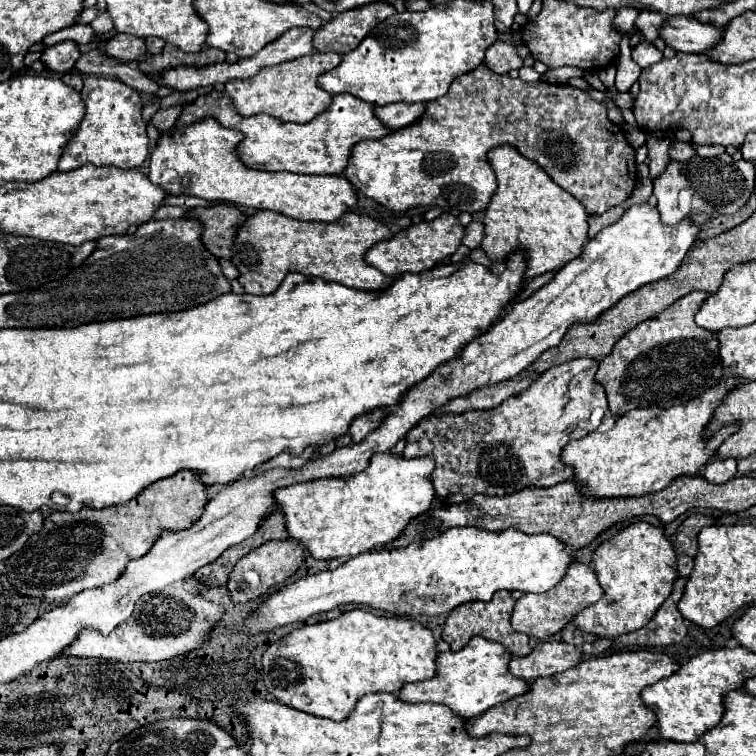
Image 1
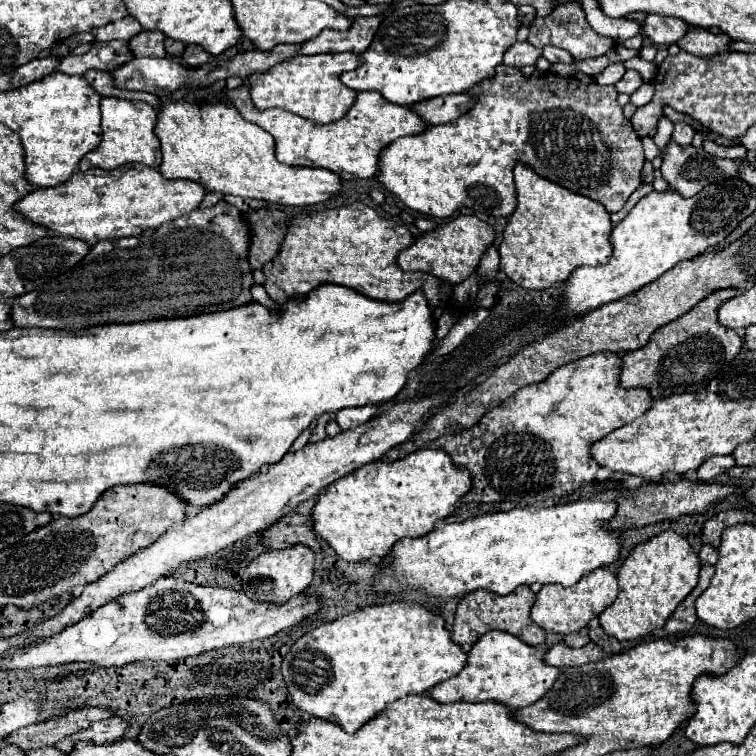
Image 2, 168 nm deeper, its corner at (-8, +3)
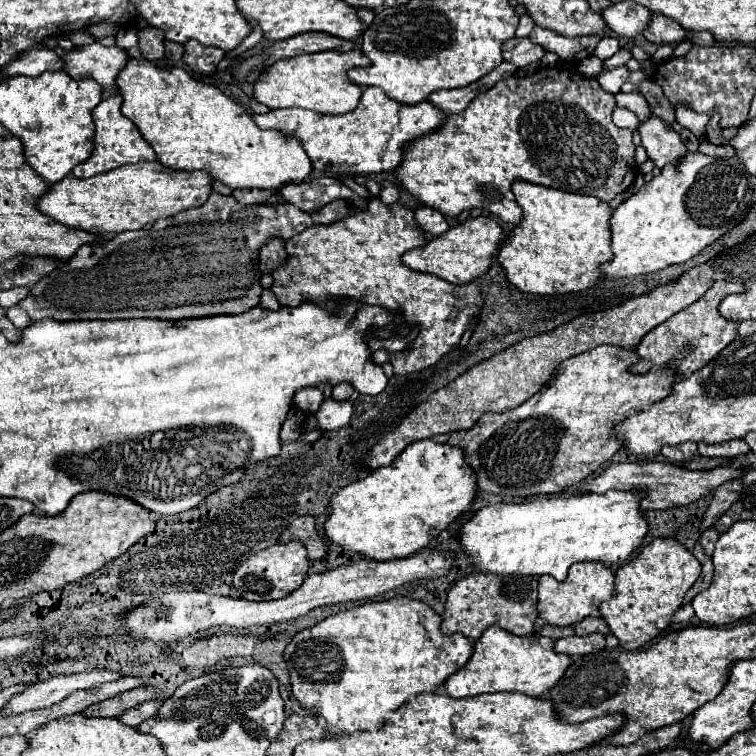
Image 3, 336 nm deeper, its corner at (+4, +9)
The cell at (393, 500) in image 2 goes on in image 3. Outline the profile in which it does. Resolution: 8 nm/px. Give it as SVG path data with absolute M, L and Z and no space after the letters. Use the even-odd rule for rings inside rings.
M432 438L412 442L392 466L378 468L370 472L364 480L352 482L350 486L338 490L330 502L330 516L324 524L326 538L336 542L348 552L358 552L368 558L386 562L394 558L408 558L424 550L432 540L440 536L456 518L466 514L476 500L478 484L476 472L464 462L464 452L458 446L440 444Z

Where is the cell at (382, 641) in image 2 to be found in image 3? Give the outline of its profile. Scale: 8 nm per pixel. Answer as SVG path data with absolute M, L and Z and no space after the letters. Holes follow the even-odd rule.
M398 596L398 598L390 598L390 600L384 600L384 602L366 602L366 604L360 604L360 606L354 606L350 610L344 610L344 612L338 612L338 614L332 614L328 618L324 618L322 622L318 622L316 626L312 626L310 630L302 630L298 632L292 642L288 644L286 652L284 652L284 658L286 658L286 664L288 664L288 670L290 670L290 680L292 680L292 694L296 696L296 700L306 708L306 710L312 710L316 716L322 716L328 726L340 730L340 732L346 732L346 734L352 734L352 732L372 732L372 730L380 730L384 722L390 720L390 716L394 714L394 710L398 710L402 704L406 704L412 696L418 696L418 694L426 694L426 692L436 692L438 686L442 686L452 674L456 674L460 668L464 668L464 664L470 660L472 652L474 652L474 646L472 646L472 640L468 640L464 634L452 634L452 636L446 636L440 632L440 624L442 624L442 618L424 602L418 602L418 600L412 600L412 598L404 598L404 596Z

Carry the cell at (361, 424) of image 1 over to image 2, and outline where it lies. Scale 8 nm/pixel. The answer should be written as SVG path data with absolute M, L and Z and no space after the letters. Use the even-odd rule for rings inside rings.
M368 404L362 408L348 408L348 410L340 410L336 414L336 422L342 430L352 430L352 428L368 422L370 418L374 418L376 412L378 412L378 404Z

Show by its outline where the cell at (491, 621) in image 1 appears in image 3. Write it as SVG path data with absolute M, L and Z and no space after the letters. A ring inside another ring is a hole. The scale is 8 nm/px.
M474 572L462 580L458 580L448 592L446 610L442 616L442 632L444 634L464 634L470 640L478 640L482 632L490 626L500 626L516 636L528 636L538 618L536 592L538 576L498 576L492 572Z

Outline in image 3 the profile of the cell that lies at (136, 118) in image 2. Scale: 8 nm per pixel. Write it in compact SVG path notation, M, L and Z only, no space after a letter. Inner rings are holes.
M110 96L106 100L102 100L96 108L94 108L94 124L96 124L96 136L94 136L94 152L92 156L84 162L84 166L76 166L74 168L74 176L76 178L90 178L102 172L110 172L112 168L120 168L124 164L136 164L136 162L154 162L156 160L156 152L152 150L152 146L142 138L142 134L138 132L138 128L134 126L132 120L124 118L120 112L122 106L122 98L120 96Z

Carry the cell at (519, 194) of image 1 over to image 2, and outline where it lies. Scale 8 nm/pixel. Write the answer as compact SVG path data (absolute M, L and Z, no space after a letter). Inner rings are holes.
M516 162L514 182L518 202L504 226L504 240L500 244L500 270L512 282L542 290L562 284L576 266L600 266L610 260L608 236L612 222L600 202L538 176L524 162Z

